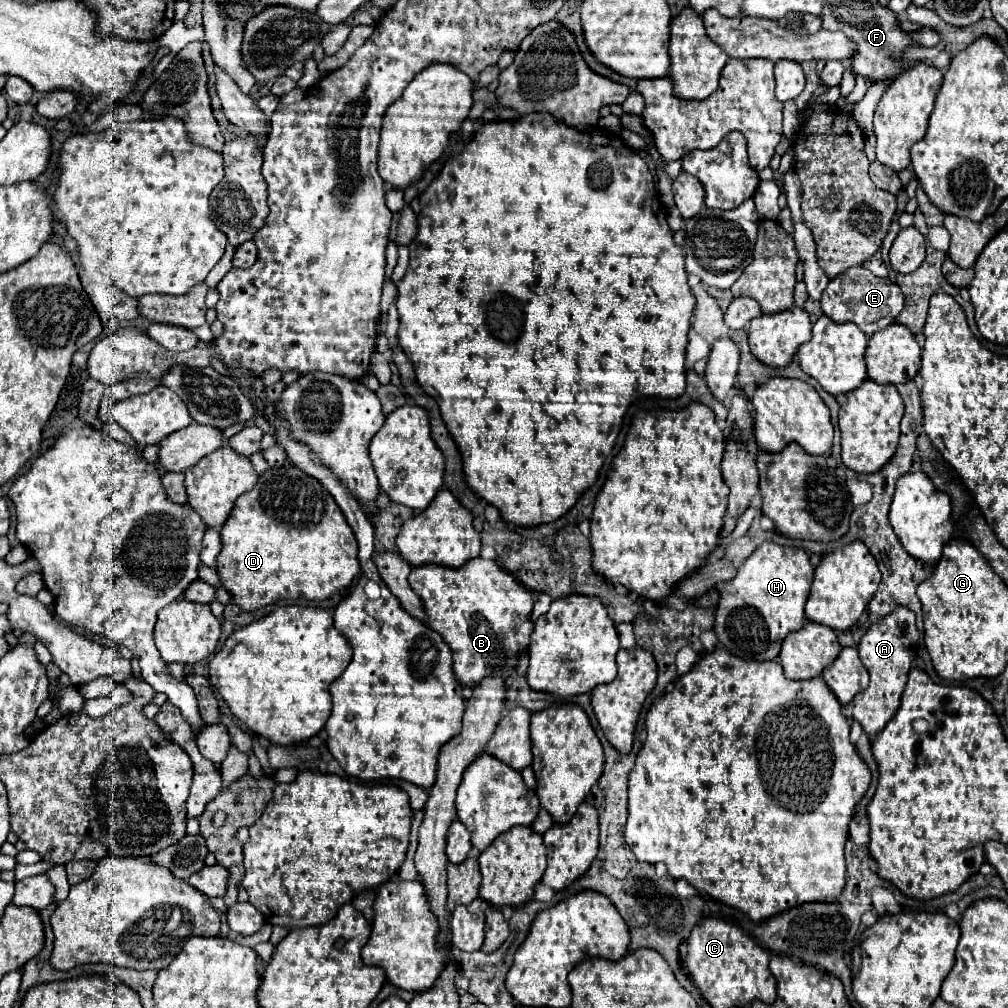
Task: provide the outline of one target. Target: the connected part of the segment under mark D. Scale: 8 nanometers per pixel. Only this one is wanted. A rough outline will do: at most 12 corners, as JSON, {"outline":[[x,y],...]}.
{"outline":[[268,468],[220,534],[246,612],[326,600],[360,572],[336,500]]}

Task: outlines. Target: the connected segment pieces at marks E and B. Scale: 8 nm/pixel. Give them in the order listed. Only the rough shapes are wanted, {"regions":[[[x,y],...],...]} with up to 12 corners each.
{"regions":[[[852,266],[820,304],[838,324],[870,336],[896,320],[900,288]],[[494,560],[414,568],[464,686],[506,682],[532,594]]]}

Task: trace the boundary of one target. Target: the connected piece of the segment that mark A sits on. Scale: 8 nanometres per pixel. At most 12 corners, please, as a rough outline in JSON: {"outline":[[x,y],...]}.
{"outline":[[896,608],[858,644],[870,686],[852,718],[874,738],[900,706],[920,634]]}

